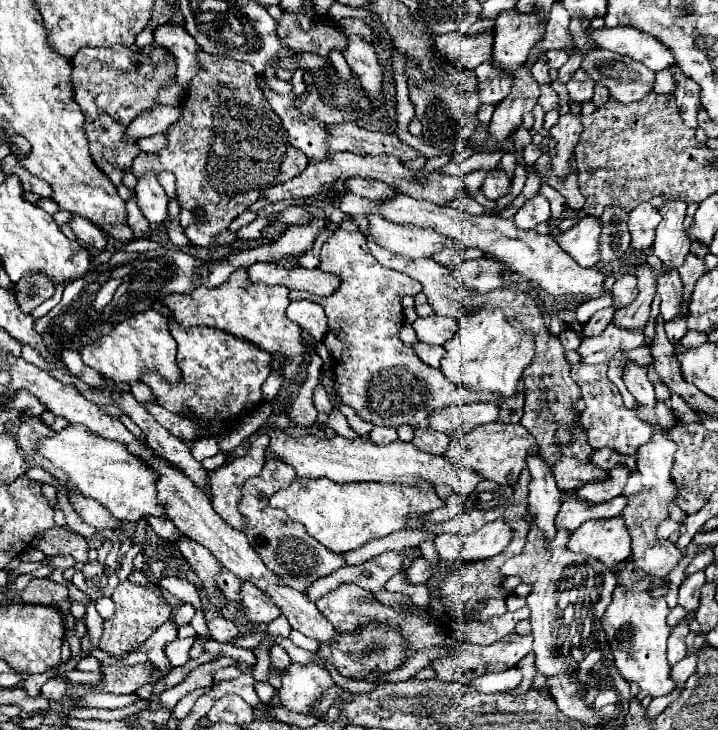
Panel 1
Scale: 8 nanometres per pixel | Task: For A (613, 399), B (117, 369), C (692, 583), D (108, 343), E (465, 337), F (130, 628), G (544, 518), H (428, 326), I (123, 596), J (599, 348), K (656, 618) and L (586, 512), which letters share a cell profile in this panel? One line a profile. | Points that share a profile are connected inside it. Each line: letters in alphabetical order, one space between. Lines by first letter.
A
B D
C
E
F I
G
H
J
K
L

